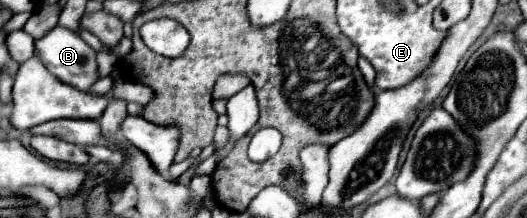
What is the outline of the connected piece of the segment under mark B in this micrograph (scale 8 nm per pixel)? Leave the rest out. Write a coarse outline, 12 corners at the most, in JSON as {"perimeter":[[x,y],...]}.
{"perimeter":[[56,26],[36,40],[44,66],[90,92],[100,78],[96,50]]}

